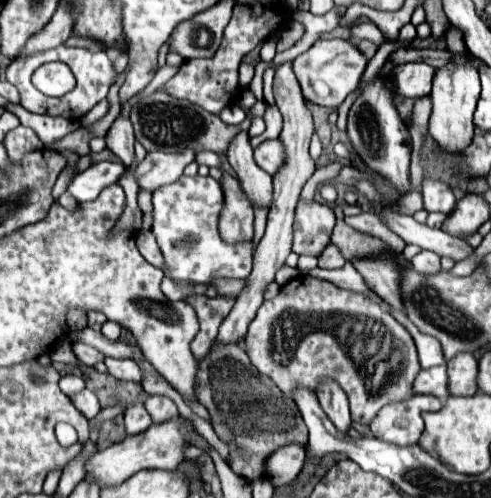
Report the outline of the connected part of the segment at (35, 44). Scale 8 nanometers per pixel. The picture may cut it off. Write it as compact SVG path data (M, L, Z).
M60 3L54 17L44 25L42 31L34 33L28 39L26 47L22 49L20 55L16 55L16 59L24 59L28 55L42 53L42 51L62 45L72 35L72 23L74 23L74 19L70 19L70 11L66 11L66 7L62 7L62 3Z

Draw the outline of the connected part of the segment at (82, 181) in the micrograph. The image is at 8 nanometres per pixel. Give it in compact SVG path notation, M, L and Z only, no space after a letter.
M112 161L94 163L86 171L78 173L70 181L66 191L76 199L76 203L94 201L104 187L108 187L110 183L116 183L122 177L122 171L126 171L122 163L112 163Z

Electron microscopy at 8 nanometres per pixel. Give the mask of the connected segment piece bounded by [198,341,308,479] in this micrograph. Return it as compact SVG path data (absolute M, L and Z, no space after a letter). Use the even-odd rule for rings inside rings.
M214 341L208 357L198 365L198 401L208 409L212 427L220 441L230 449L228 465L242 479L266 479L268 457L290 443L306 447L308 431L292 397L282 395L272 379L254 371L250 359L240 345L218 345ZM222 387L222 407L218 395Z

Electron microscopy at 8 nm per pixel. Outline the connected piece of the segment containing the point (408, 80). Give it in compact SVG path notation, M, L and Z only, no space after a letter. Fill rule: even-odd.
M426 63L396 65L392 71L392 83L396 87L396 93L400 93L404 97L412 97L412 99L430 95L434 71L436 69Z

